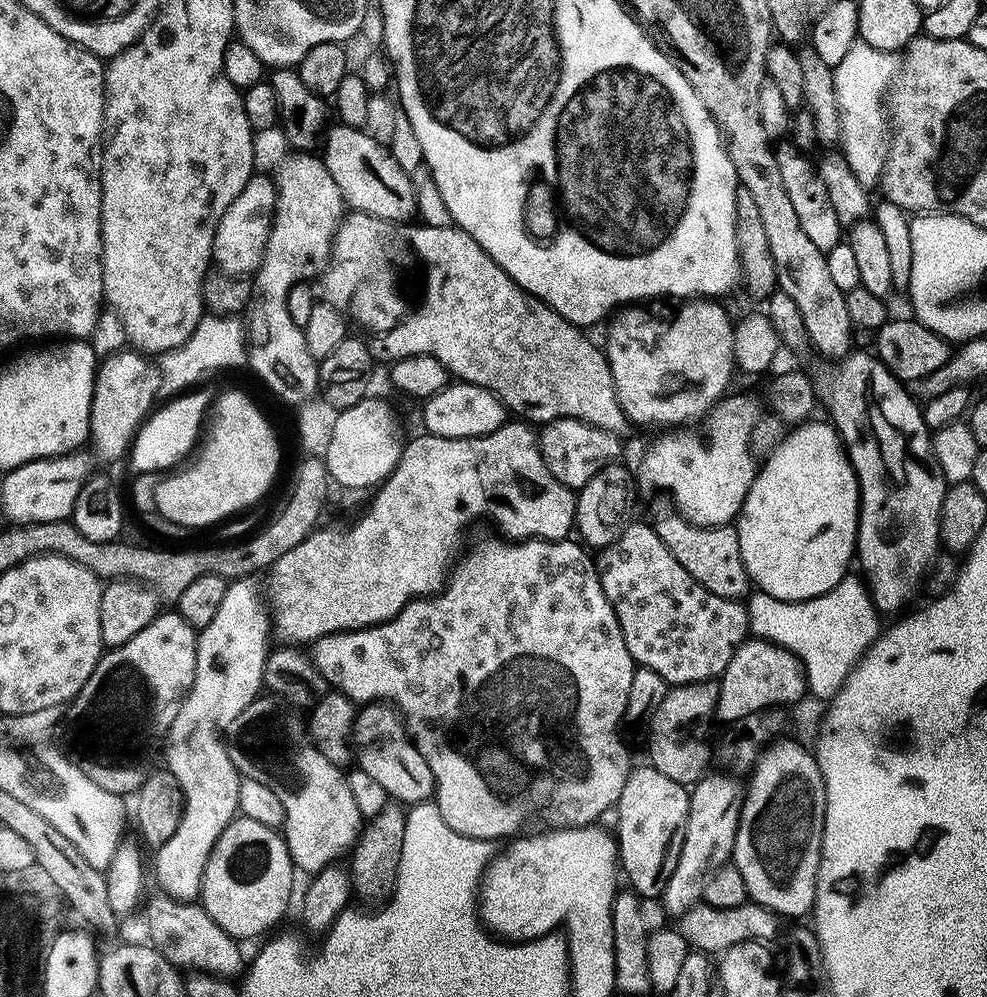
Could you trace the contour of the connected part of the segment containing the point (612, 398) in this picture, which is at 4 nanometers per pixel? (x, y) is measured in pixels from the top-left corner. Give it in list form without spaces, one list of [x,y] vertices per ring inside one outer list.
[[[349,211],[340,222],[340,229],[336,232],[336,237],[332,243],[332,255],[329,256],[328,265],[324,267],[322,273],[322,281],[324,280],[323,299],[344,313],[355,327],[357,324],[361,328],[359,331],[366,337],[368,349],[372,351],[372,355],[377,361],[395,362],[407,356],[438,358],[438,362],[442,362],[445,370],[457,381],[482,386],[486,390],[490,390],[503,402],[509,413],[516,415],[517,412],[520,415],[517,417],[523,418],[533,425],[537,424],[536,426],[550,424],[554,420],[583,420],[585,424],[592,424],[595,428],[617,434],[624,434],[624,431],[630,428],[629,418],[616,397],[616,387],[614,386],[612,371],[608,365],[608,357],[601,349],[599,352],[584,337],[585,329],[583,327],[571,324],[550,305],[543,304],[537,296],[531,296],[529,292],[518,287],[514,278],[510,278],[510,274],[506,274],[506,270],[502,270],[502,266],[498,266],[498,262],[494,262],[494,258],[490,258],[490,254],[486,254],[486,250],[482,250],[482,246],[478,246],[478,242],[474,242],[474,238],[469,232],[464,232],[455,226],[430,228],[417,224],[416,222],[396,223],[382,218],[374,218],[365,212]]]

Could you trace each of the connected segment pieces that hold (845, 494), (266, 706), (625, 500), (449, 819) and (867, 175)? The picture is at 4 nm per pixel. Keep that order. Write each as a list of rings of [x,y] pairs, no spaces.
[[[816,419],[795,425],[759,465],[735,525],[749,581],[778,600],[818,598],[842,582],[854,564],[860,517],[858,478],[839,432],[831,423]]]
[[[279,698],[257,699],[254,705],[256,716],[256,740],[260,749],[256,752],[256,760],[260,763],[259,775],[274,790],[278,802],[282,802],[284,823],[282,835],[288,846],[288,853],[293,865],[307,874],[322,871],[329,864],[337,863],[343,854],[351,853],[360,836],[362,817],[358,805],[354,802],[354,794],[350,794],[348,777],[345,769],[340,769],[326,753],[325,749],[314,739],[309,725],[299,711]]]
[[[624,462],[608,464],[590,478],[576,492],[576,523],[575,531],[580,531],[579,539],[589,549],[603,550],[618,539],[622,530],[633,523],[632,511],[636,508],[636,492],[638,493],[638,480]]]
[[[572,538],[562,540],[518,540],[509,542],[507,539],[500,540],[480,540],[472,549],[465,551],[463,555],[457,559],[454,567],[451,569],[450,575],[443,588],[434,596],[425,596],[423,598],[413,598],[403,610],[394,618],[390,618],[385,624],[374,624],[370,628],[357,628],[354,632],[341,632],[334,636],[324,636],[320,640],[313,640],[310,645],[310,655],[312,664],[327,682],[329,689],[338,691],[345,696],[346,699],[355,702],[357,705],[371,705],[373,702],[387,702],[389,705],[395,706],[405,717],[411,718],[413,721],[421,720],[424,724],[437,724],[440,728],[456,728],[460,724],[460,732],[464,736],[480,736],[480,764],[481,768],[475,764],[468,756],[463,756],[460,752],[448,752],[444,756],[444,772],[438,776],[438,795],[435,797],[434,803],[440,809],[442,814],[442,822],[446,822],[446,826],[450,826],[450,830],[454,830],[458,834],[462,834],[466,838],[474,838],[475,840],[490,840],[499,842],[503,836],[507,838],[516,838],[525,831],[531,820],[541,820],[541,825],[551,826],[553,828],[586,828],[597,823],[596,820],[604,811],[615,809],[616,803],[620,801],[622,794],[622,786],[626,786],[626,778],[632,773],[634,761],[632,761],[632,752],[628,749],[628,740],[624,737],[624,715],[629,715],[630,709],[628,699],[630,698],[630,678],[634,678],[637,665],[632,659],[630,650],[626,650],[626,638],[622,638],[622,626],[618,626],[618,618],[614,614],[614,606],[610,606],[610,602],[606,598],[606,594],[602,590],[602,582],[600,581],[600,573],[598,564],[595,559],[592,560],[589,549],[583,543],[577,542]]]
[[[863,42],[850,46],[846,58],[834,66],[834,90],[838,94],[838,110],[842,114],[842,151],[858,182],[869,190],[879,185],[888,158],[890,112],[886,107],[886,97],[899,70],[897,53],[878,50]]]

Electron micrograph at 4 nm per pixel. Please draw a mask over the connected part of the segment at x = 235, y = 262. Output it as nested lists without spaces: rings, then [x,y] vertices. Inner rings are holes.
[[[253,174],[246,186],[242,186],[242,194],[238,194],[234,202],[230,202],[226,214],[222,214],[218,222],[212,243],[212,264],[228,276],[251,277],[264,257],[275,213],[275,179],[271,175]]]

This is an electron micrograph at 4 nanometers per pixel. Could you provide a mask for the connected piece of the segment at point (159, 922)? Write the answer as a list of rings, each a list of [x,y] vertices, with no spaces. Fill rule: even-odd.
[[[149,895],[146,900],[146,913],[150,920],[152,943],[172,964],[180,970],[192,968],[196,972],[206,972],[209,976],[236,978],[245,971],[246,956],[240,953],[237,937],[232,936],[203,906],[187,900],[176,900],[173,896]]]

